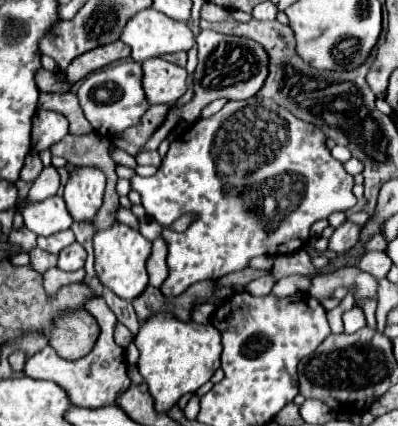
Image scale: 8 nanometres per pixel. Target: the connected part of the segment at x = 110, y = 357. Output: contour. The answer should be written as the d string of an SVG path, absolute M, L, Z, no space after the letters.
M93 298L87 304L87 310L97 318L99 326L101 326L101 334L97 338L95 348L91 350L91 354L87 354L87 358L79 358L79 360L63 360L55 354L55 350L51 346L45 346L41 352L37 352L35 356L31 356L25 362L23 372L29 378L41 378L41 380L51 380L55 384L59 384L63 390L67 390L69 400L75 406L81 408L101 408L101 406L111 406L117 404L117 398L123 390L127 390L127 386L131 386L131 380L127 376L127 358L125 358L125 348L119 346L115 342L115 326L117 326L117 316L113 314L113 310L105 304L105 300Z

